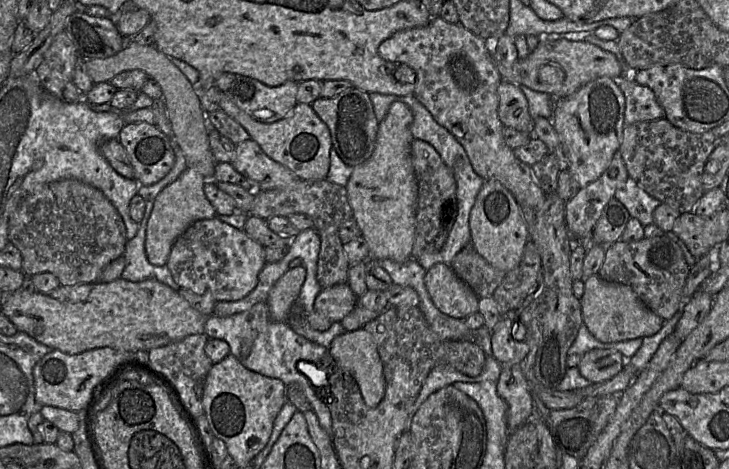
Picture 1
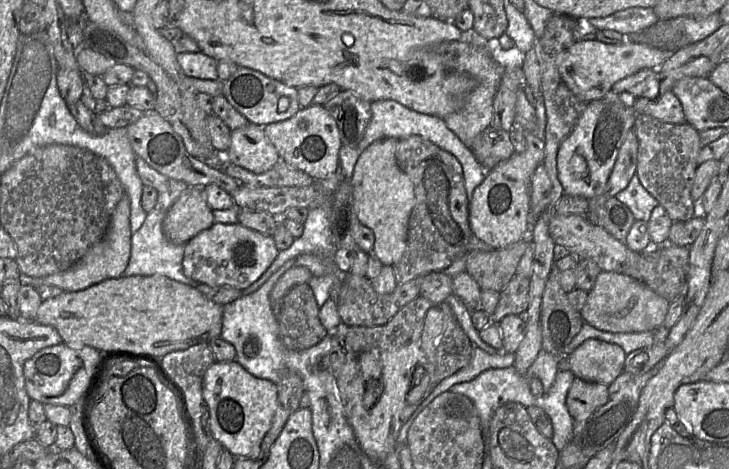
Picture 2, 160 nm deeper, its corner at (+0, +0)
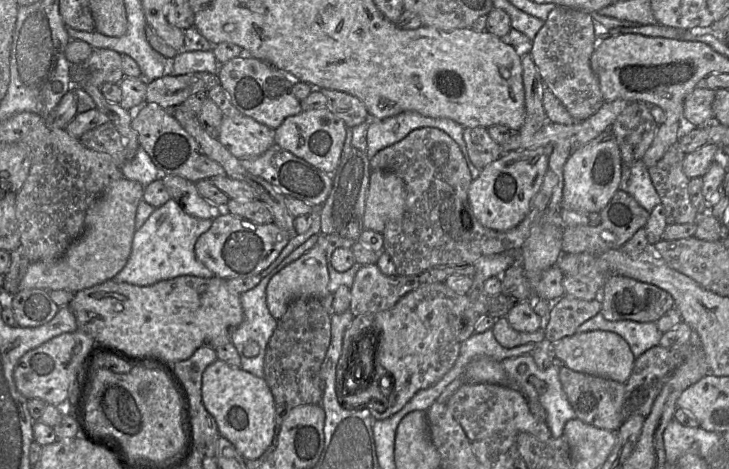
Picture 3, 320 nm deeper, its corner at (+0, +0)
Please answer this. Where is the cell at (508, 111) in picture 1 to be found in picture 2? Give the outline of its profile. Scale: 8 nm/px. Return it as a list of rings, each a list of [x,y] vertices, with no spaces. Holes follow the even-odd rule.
[[[533,132],[527,133],[525,139],[524,152],[514,153],[493,169],[486,170],[486,177],[474,189],[469,203],[469,224],[472,233],[494,250],[506,248],[529,237],[531,179],[537,166],[543,163],[545,143]]]

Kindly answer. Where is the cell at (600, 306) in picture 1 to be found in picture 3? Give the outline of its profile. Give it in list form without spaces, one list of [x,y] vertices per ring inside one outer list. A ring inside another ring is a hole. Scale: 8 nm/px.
[[[611,274],[606,280],[600,293],[600,300],[602,304],[600,314],[609,321],[656,322],[674,307],[673,297],[665,290],[617,274]]]

